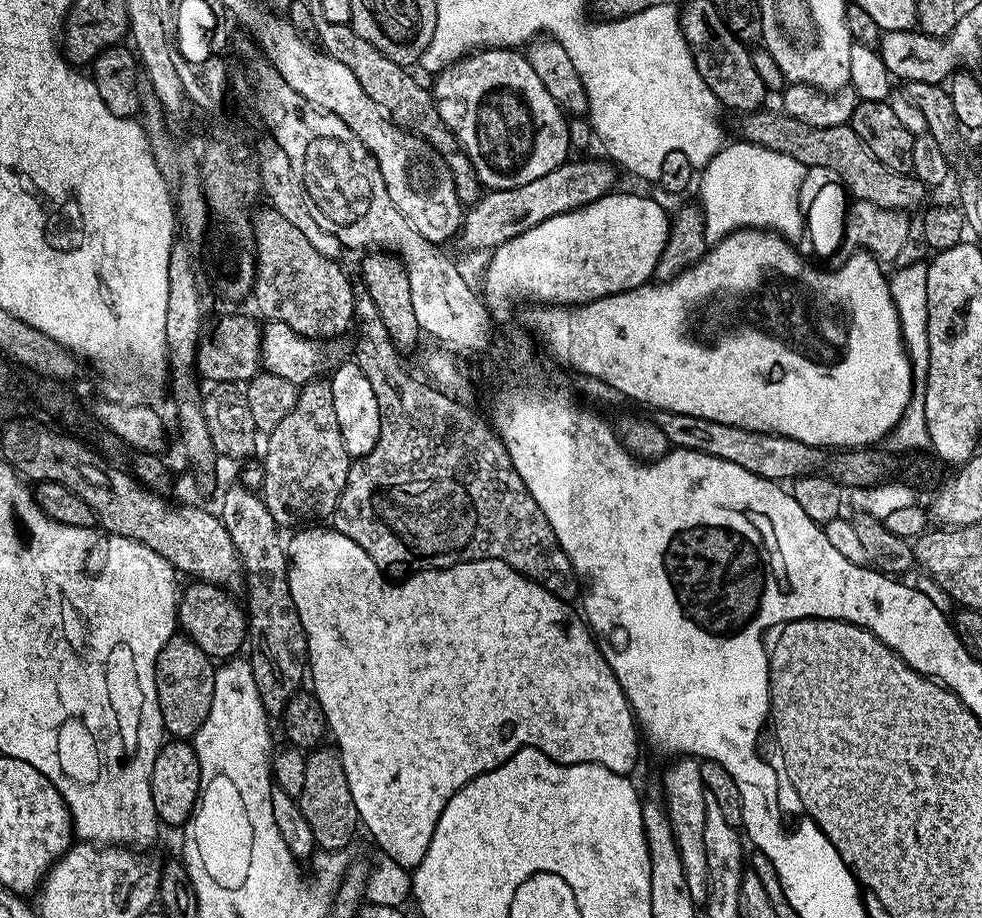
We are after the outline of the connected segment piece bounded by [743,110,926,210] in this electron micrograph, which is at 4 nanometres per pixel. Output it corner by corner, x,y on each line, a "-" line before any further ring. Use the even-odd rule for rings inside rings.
764,111
750,112
743,117
743,139
747,143
761,144
762,147
774,150
778,154
786,154
790,158
802,162
805,169
808,170
812,167
829,167
830,170
834,170
837,180
843,185
852,200
874,202
874,206
879,208
897,210
916,208
923,202
925,185
912,174
895,172
882,166
882,162
878,162
878,158
874,158
874,154
870,154
866,142
862,142
862,138
858,138
858,134
854,134
854,130
848,124
815,128
783,111

